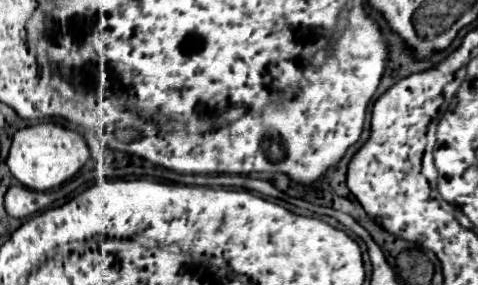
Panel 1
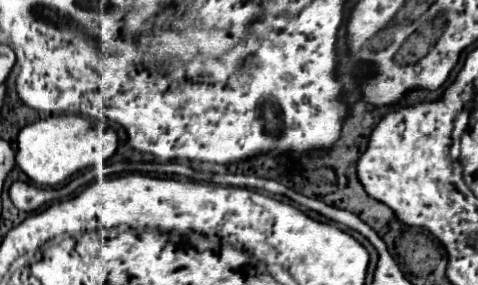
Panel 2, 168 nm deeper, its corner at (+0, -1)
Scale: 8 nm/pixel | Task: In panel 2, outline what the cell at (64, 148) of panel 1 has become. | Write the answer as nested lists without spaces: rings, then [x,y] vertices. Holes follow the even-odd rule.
[[[50,116],[34,124],[26,124],[18,134],[16,164],[36,186],[58,186],[78,170],[100,164],[116,152],[118,136],[110,126],[94,130],[92,120],[82,116]]]

